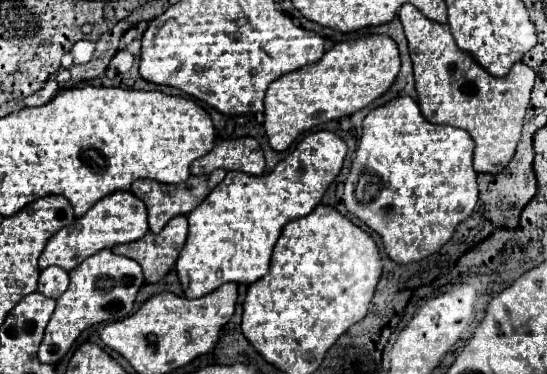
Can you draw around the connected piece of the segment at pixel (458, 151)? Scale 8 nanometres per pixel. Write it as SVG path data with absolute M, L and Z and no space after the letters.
M400 96L380 108L370 110L364 118L360 146L344 184L346 210L380 234L384 248L394 262L420 262L438 252L452 238L456 226L474 212L478 202L478 184L472 168L472 152L474 140L468 132L452 126L430 124L420 114L420 108L412 98Z

